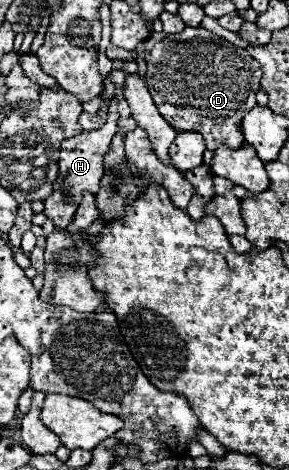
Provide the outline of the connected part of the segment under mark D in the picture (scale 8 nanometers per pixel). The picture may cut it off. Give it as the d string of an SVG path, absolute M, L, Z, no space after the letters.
M202 26L166 36L152 48L146 68L146 86L160 116L178 132L202 134L208 150L216 150L222 144L230 148L244 144L240 120L244 112L256 106L260 78L260 64L244 48L226 42Z

